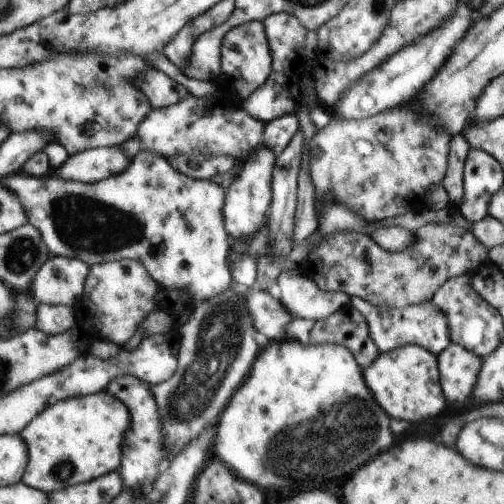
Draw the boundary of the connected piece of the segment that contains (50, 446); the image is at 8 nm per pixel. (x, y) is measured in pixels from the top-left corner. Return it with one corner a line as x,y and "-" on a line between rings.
109,389
48,406
19,434
29,452
23,483
52,494
114,472
121,465
122,444
129,422
128,409

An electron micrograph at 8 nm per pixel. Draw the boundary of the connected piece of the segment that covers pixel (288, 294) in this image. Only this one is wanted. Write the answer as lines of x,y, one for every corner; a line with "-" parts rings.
286,270
277,280
274,291
294,319
319,321
351,302
343,292
320,290
312,278
298,270

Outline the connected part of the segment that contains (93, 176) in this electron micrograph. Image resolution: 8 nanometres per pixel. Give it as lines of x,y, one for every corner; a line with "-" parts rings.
94,148
84,154
74,154
53,171
58,178
68,182
95,183
104,178
122,174
130,166
128,158
120,148

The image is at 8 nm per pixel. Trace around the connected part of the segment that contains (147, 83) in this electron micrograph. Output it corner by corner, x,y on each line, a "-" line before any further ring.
148,68
136,76
136,88
150,100
153,108
168,108
190,96
190,91
168,74

